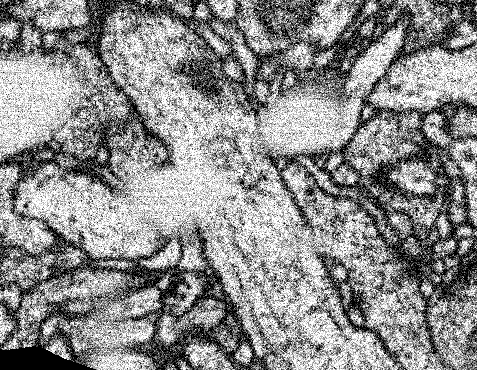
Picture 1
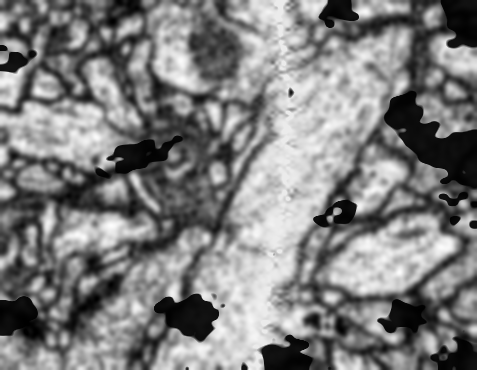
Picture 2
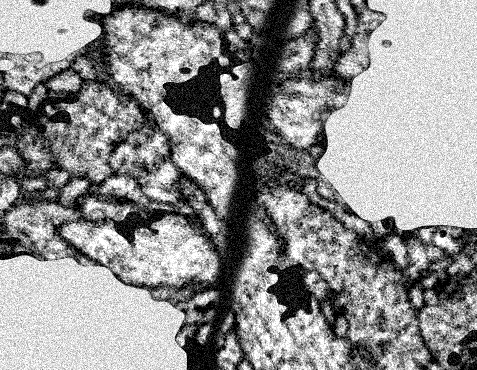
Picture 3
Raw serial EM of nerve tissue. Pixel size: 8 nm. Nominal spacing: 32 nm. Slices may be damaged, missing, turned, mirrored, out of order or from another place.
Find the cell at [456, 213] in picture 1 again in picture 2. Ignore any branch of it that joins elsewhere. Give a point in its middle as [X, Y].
[31, 259]

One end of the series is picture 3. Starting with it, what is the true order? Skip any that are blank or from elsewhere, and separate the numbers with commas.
3, 2, 1

